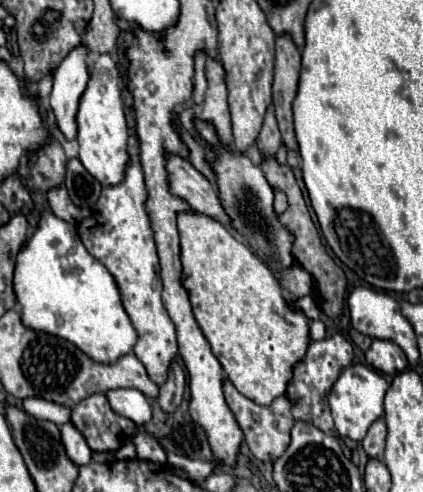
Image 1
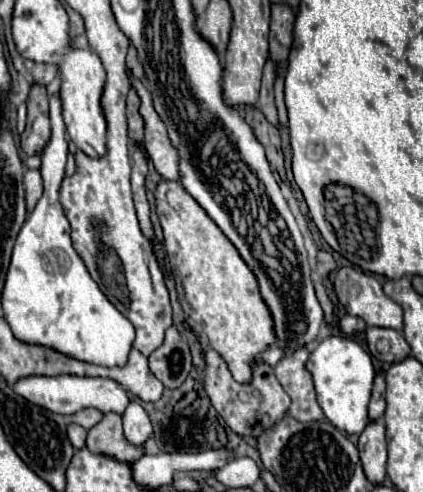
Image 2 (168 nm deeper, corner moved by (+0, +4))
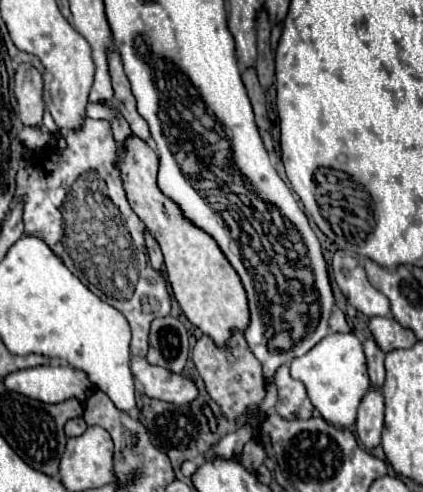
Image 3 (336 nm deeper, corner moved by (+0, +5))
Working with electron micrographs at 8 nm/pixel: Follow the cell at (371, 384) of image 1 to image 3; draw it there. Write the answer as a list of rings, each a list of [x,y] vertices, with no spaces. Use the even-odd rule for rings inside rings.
[[[330,333],[320,343],[316,343],[306,355],[296,357],[290,363],[290,375],[306,385],[312,405],[322,413],[322,417],[336,427],[352,427],[356,423],[356,411],[360,399],[368,393],[368,373],[366,357],[360,339],[354,333]]]

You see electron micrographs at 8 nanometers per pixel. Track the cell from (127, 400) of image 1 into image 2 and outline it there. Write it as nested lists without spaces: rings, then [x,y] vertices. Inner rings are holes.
[[[58,374],[58,376],[26,376],[16,380],[14,392],[24,396],[32,404],[40,404],[42,408],[48,408],[50,412],[60,414],[74,414],[84,408],[96,408],[100,412],[118,412],[122,414],[128,404],[128,394],[110,378],[98,378],[98,376],[74,376],[74,374]]]

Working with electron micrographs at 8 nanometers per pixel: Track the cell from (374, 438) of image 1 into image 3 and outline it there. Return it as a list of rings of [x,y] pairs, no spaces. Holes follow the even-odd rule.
[[[368,339],[364,341],[364,353],[366,353],[366,361],[368,361],[368,375],[370,375],[370,385],[372,387],[382,387],[386,373],[384,373],[384,353],[380,351],[380,347]]]

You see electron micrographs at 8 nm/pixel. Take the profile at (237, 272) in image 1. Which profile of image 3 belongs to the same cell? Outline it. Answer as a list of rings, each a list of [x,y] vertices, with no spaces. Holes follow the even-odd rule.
[[[132,135],[128,141],[128,153],[120,153],[120,171],[128,201],[136,215],[144,221],[144,225],[160,243],[168,281],[182,313],[218,347],[224,347],[224,343],[232,339],[232,331],[244,333],[248,327],[250,311],[244,285],[240,283],[236,269],[220,251],[216,239],[212,239],[212,235],[208,235],[206,231],[200,231],[200,227],[196,227],[194,223],[188,223],[180,207],[176,207],[176,203],[172,203],[172,199],[168,199],[160,191],[160,187],[156,187],[158,165],[160,161],[156,151],[148,143]]]

